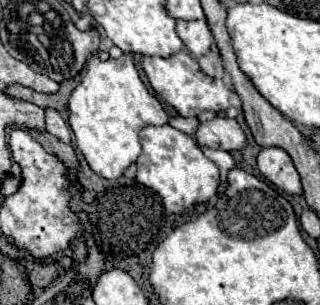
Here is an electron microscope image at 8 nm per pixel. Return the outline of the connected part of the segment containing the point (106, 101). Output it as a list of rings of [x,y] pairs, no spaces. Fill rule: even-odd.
[[[123,53],[119,59],[101,61],[93,55],[87,61],[87,73],[69,97],[69,125],[75,141],[89,167],[103,179],[115,181],[137,161],[141,153],[139,131],[147,125],[165,125],[169,121],[165,109],[153,97],[139,77],[133,57]]]

